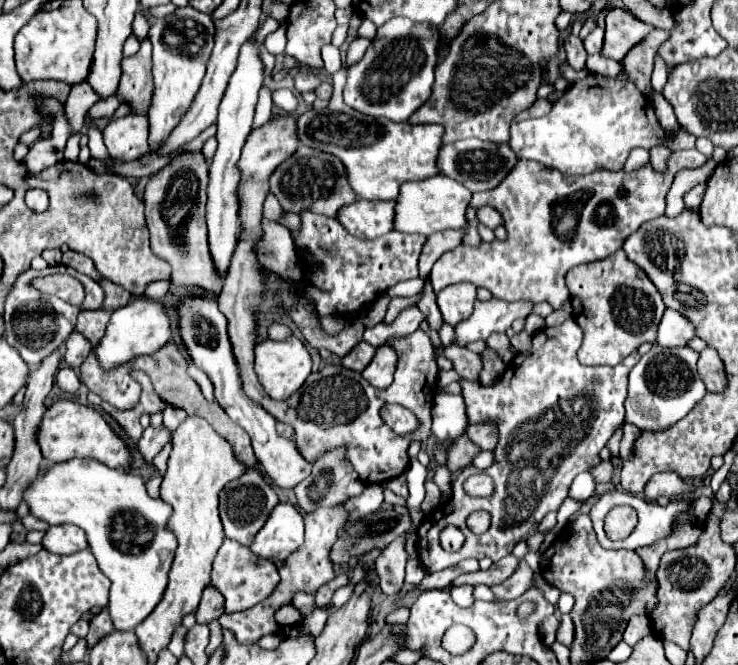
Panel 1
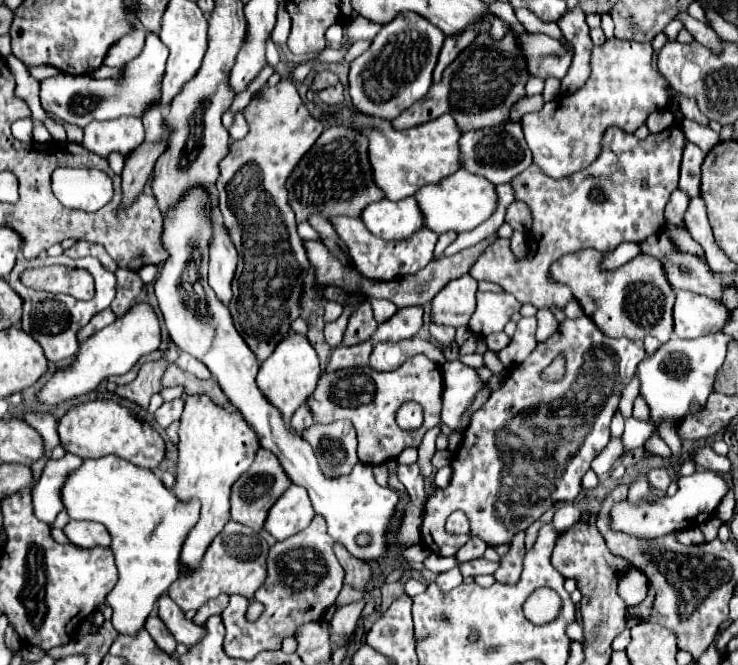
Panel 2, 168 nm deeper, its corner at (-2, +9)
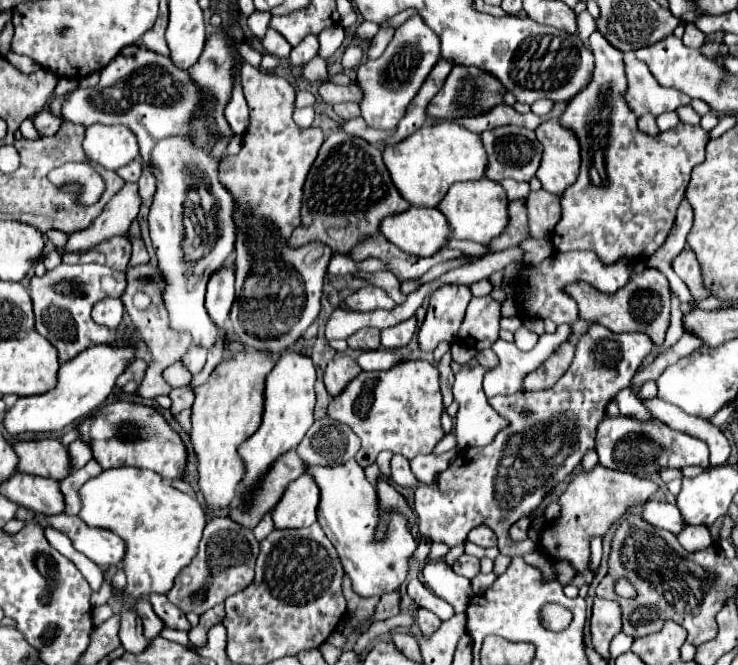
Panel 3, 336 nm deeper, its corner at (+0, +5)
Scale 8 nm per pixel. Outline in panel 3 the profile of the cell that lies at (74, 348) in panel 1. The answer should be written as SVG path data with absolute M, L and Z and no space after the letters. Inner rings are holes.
M101 299L93 305L93 321L109 329L115 329L121 323L123 311L125 309L123 309L121 299Z

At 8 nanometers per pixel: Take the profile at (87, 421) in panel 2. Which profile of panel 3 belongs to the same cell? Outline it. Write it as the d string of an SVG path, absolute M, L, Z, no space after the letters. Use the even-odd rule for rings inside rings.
M117 401L109 403L93 413L85 423L79 425L81 439L93 449L93 457L103 469L113 467L139 467L159 473L163 479L177 479L185 473L187 449L179 433L169 425L165 415L149 405Z

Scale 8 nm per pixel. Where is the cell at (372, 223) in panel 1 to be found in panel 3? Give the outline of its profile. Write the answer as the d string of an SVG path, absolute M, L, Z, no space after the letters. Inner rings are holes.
M411 207L401 215L385 219L381 223L381 233L409 255L431 257L447 245L451 227L439 209Z

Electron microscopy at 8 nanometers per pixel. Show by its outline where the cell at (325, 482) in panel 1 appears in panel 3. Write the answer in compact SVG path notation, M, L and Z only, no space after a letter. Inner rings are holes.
M331 417L317 419L297 447L301 459L311 467L315 465L333 467L347 463L349 459L355 457L357 451L359 439L351 431L351 427Z

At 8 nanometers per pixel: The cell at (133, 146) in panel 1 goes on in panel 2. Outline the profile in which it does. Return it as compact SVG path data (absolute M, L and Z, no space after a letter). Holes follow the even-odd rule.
M127 115L111 121L93 121L83 131L85 131L83 147L87 147L99 157L107 157L113 151L127 155L145 139L141 119Z

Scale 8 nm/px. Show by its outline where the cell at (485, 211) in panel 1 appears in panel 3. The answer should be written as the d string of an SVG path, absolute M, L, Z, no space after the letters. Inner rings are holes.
M543 189L531 191L527 197L527 211L529 211L529 227L531 237L541 239L549 237L561 219L561 197L547 193Z

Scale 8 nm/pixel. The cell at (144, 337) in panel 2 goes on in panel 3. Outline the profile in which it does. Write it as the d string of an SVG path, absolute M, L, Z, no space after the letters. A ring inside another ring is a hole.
M117 345L117 347L89 347L75 359L67 361L59 369L59 383L53 391L43 395L19 397L17 403L7 409L3 425L11 435L19 433L47 433L47 431L61 431L67 425L75 423L81 417L87 417L95 411L111 393L117 377L123 373L125 365L135 359L135 349L131 345Z

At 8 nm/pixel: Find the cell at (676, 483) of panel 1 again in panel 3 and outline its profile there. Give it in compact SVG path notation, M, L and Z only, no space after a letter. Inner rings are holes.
M597 463L591 471L581 469L573 481L569 483L567 491L559 499L561 515L551 521L551 525L541 531L539 547L541 551L555 561L569 561L579 573L587 571L589 565L589 545L593 537L603 537L609 527L621 519L629 507L643 505L649 497L657 491L657 485L645 477L637 477L633 473L621 473L603 467ZM549 531L549 533L547 533Z

